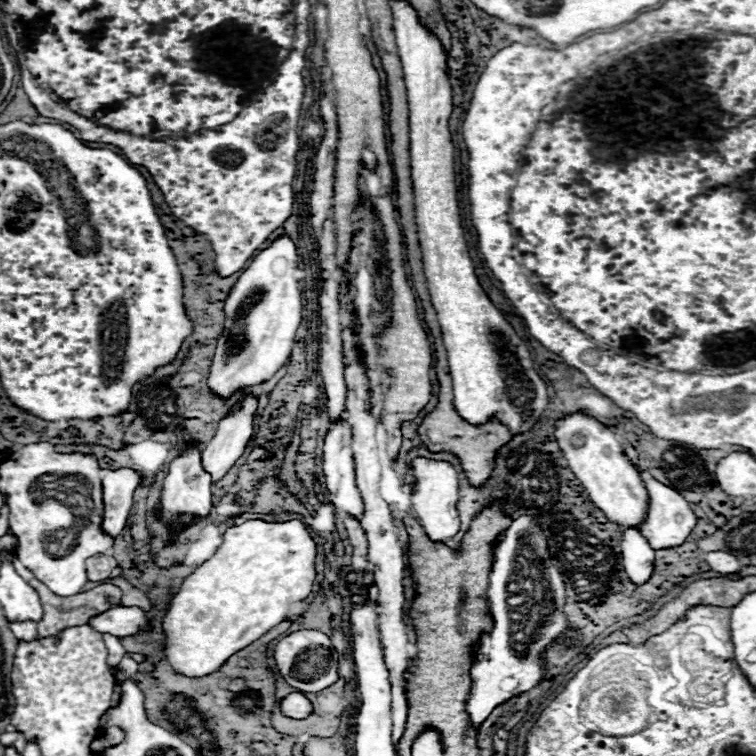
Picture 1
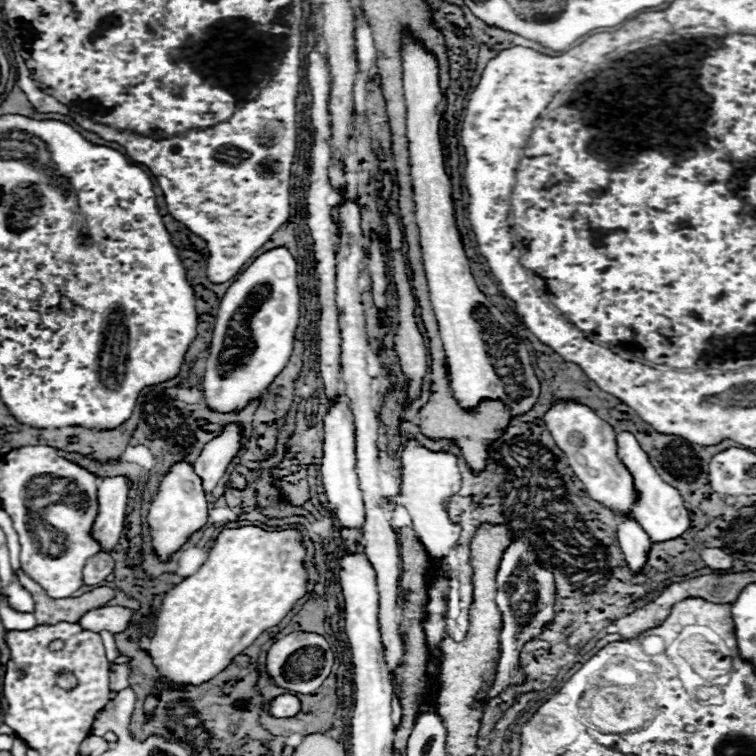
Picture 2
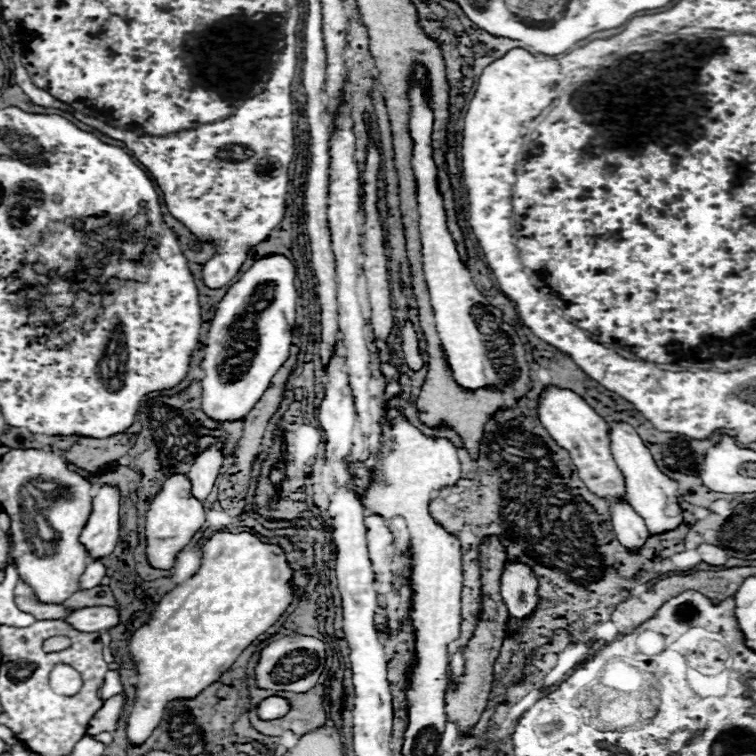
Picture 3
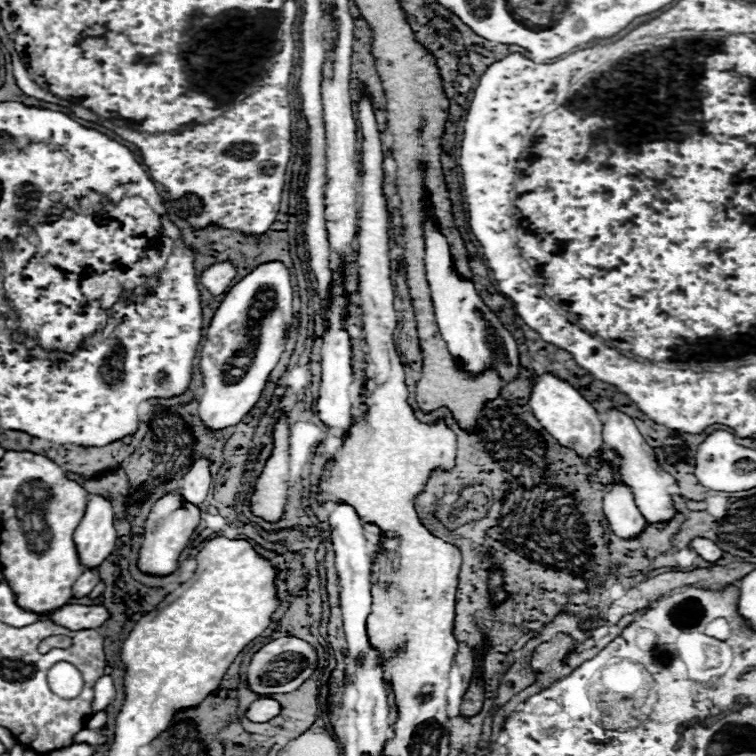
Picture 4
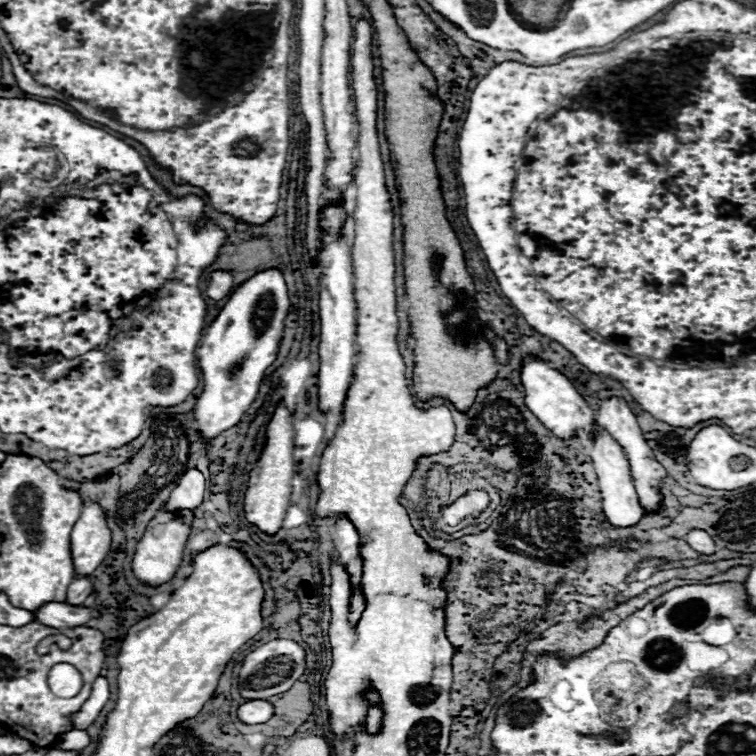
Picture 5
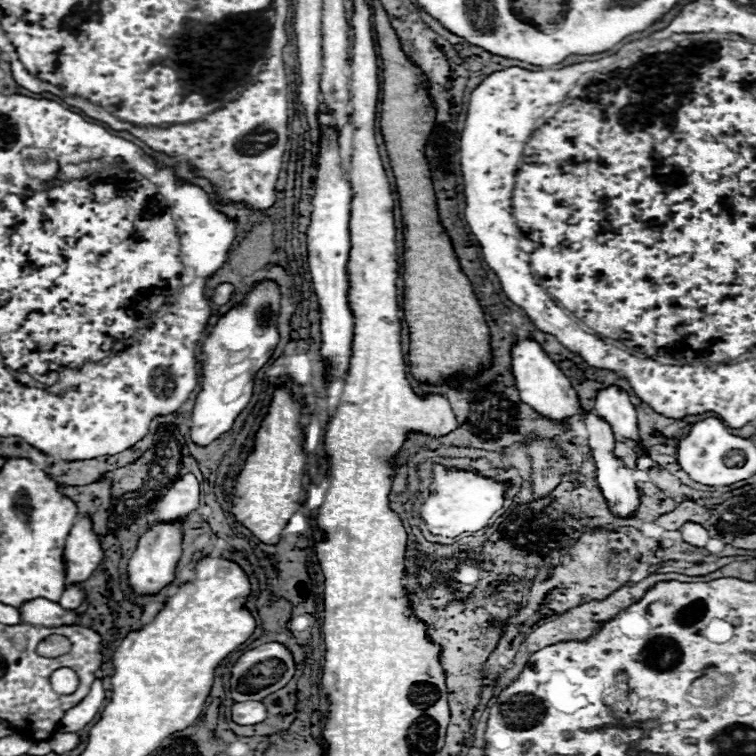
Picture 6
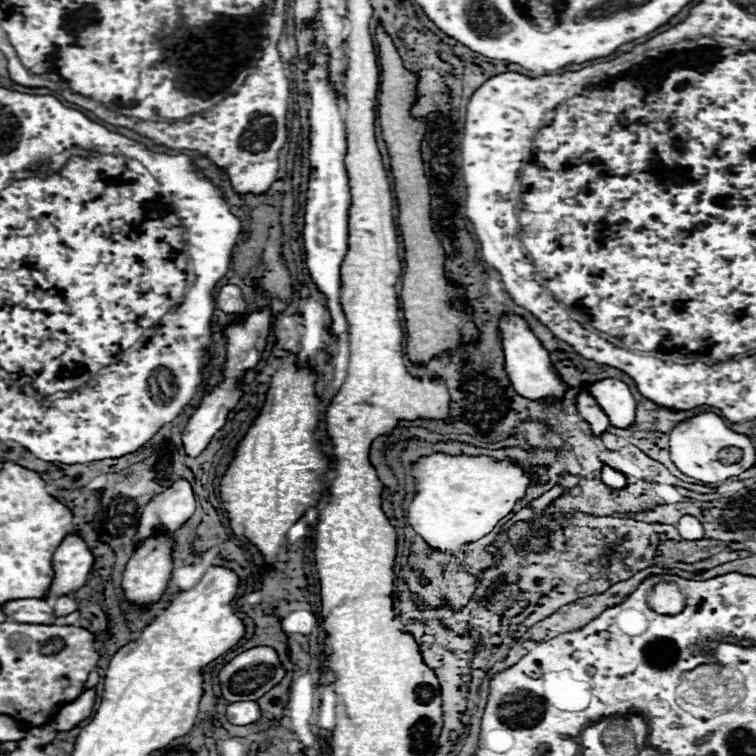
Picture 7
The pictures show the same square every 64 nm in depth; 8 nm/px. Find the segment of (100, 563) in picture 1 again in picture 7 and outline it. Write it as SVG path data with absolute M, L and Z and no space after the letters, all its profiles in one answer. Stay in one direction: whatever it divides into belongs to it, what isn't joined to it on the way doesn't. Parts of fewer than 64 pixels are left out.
M60 596L52 604L54 604L54 616L56 618L64 618L76 610L76 602L70 600L70 596Z

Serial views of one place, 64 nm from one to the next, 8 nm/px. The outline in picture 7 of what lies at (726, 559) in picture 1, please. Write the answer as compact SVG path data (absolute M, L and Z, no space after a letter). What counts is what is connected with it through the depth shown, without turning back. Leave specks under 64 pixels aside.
M684 514L684 516L676 522L676 528L678 528L678 534L680 534L682 538L686 538L686 540L700 540L700 538L704 538L704 528L702 528L702 524L700 524L694 516L690 516L690 514Z

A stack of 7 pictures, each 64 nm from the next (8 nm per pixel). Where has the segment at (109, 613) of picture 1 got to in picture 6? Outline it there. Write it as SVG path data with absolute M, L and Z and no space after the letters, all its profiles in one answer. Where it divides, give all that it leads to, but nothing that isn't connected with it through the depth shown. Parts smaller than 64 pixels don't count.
M36 598L18 606L20 620L28 624L74 624L76 614L72 610L60 608L56 602Z

